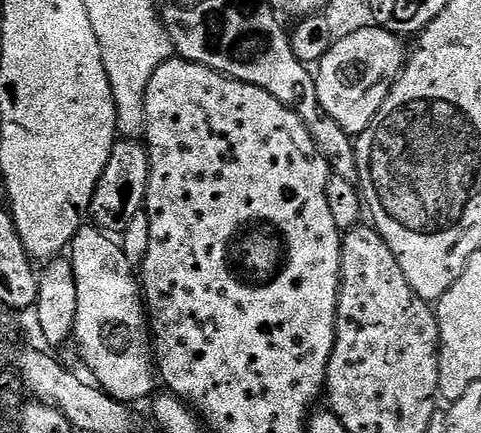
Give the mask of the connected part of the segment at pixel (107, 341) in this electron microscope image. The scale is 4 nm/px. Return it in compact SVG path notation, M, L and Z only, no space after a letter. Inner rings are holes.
M85 224L72 238L70 261L78 288L74 334L77 339L80 337L85 360L96 365L95 381L111 398L125 404L151 395L158 386L154 339L138 274L126 260L126 252L113 235L105 234L94 224Z

